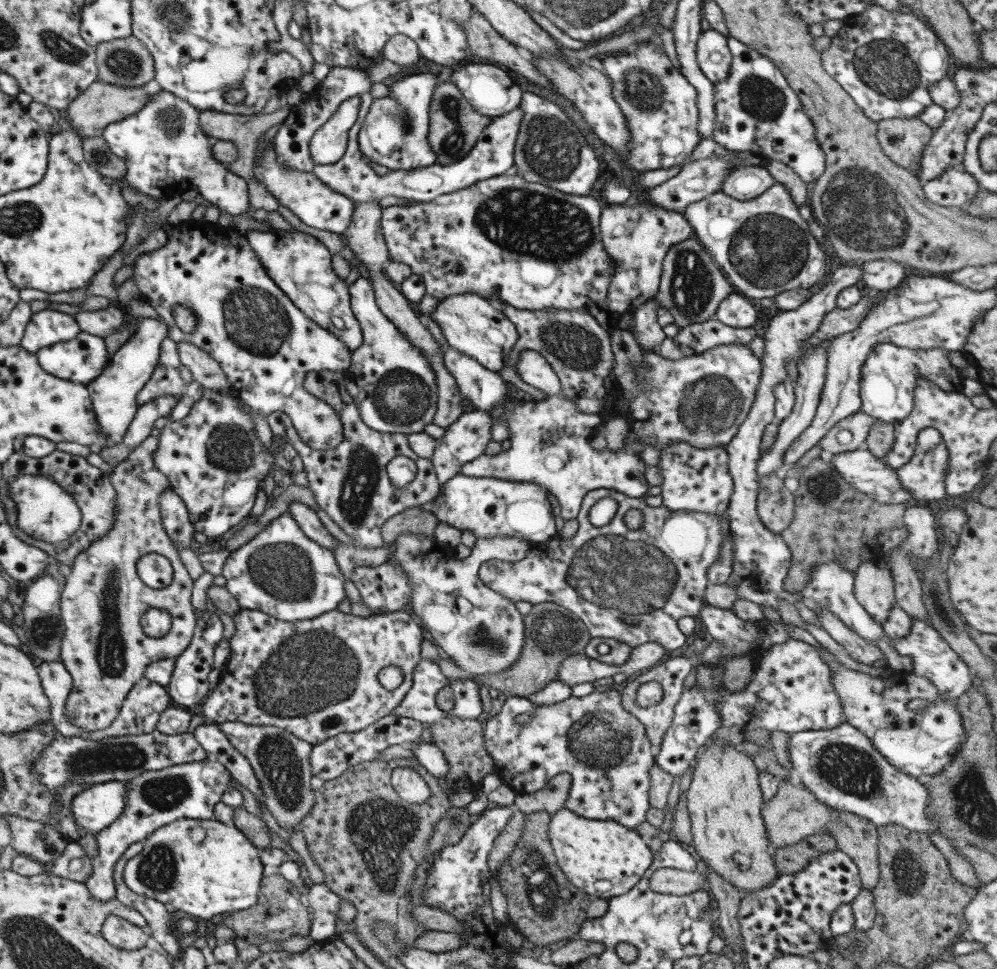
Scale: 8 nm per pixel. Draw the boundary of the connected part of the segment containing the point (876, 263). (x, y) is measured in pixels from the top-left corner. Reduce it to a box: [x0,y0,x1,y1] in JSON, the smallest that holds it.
[863,260,907,290]

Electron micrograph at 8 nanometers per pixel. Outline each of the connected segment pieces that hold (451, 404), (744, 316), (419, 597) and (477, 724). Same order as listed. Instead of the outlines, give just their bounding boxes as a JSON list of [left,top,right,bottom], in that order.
[[343,198,469,428],[713,292,757,328],[383,532,533,674],[431,716,495,790]]

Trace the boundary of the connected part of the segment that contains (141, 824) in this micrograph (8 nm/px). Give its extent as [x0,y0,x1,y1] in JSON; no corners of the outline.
[83,760,229,904]

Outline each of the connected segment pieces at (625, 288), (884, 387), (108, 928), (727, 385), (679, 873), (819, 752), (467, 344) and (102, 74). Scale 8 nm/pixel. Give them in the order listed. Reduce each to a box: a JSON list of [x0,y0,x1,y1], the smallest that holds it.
[[599,202,691,316],[859,342,963,422],[101,916,149,950],[611,330,761,450],[649,868,703,894],[789,724,943,836],[433,292,519,374],[93,36,155,88]]

